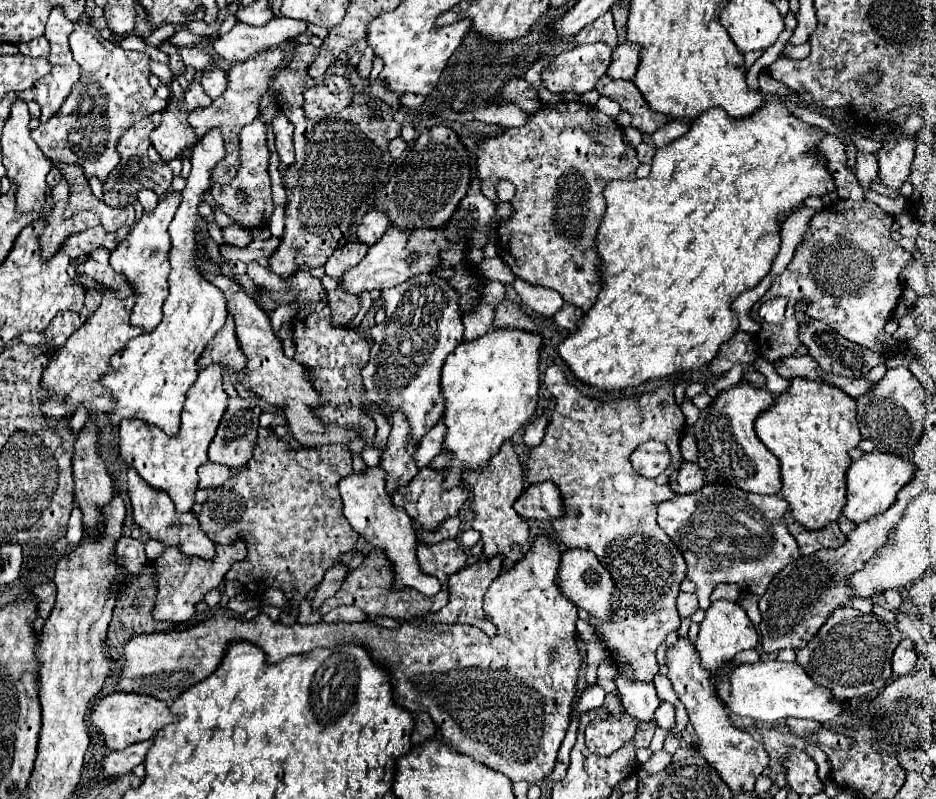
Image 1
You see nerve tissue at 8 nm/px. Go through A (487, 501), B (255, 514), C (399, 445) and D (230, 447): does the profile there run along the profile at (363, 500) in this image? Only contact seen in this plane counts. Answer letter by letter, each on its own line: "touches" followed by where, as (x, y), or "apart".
A: apart
B: touches (342, 504)
C: touches (384, 480)
D: apart

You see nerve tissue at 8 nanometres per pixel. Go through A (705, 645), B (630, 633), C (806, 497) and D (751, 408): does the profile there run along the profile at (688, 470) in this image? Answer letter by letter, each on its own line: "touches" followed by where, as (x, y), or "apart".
A: apart
B: touches (670, 476)
C: apart
D: touches (701, 471)

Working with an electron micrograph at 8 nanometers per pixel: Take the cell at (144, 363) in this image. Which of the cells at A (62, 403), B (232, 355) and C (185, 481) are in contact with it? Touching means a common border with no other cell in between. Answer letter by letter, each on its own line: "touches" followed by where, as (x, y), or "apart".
A: touches (107, 372)
B: touches (209, 341)
C: touches (156, 425)

